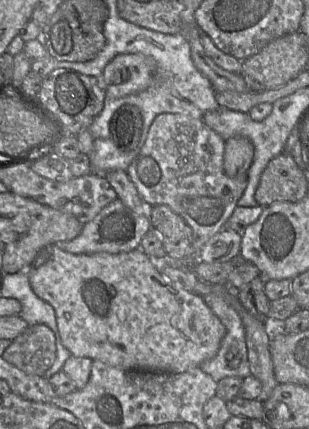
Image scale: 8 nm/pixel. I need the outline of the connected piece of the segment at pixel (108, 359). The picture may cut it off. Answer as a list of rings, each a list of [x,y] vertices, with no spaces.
[[[48,245],[42,248],[33,260],[30,267],[29,282],[34,293],[54,308],[61,342],[71,355],[99,360],[113,367],[147,372],[185,372],[191,368],[200,367],[202,363],[216,356],[226,333],[224,325],[202,296],[176,285],[167,276],[161,274],[152,264],[148,255],[140,248],[118,254],[72,254],[60,249],[57,245]]]

